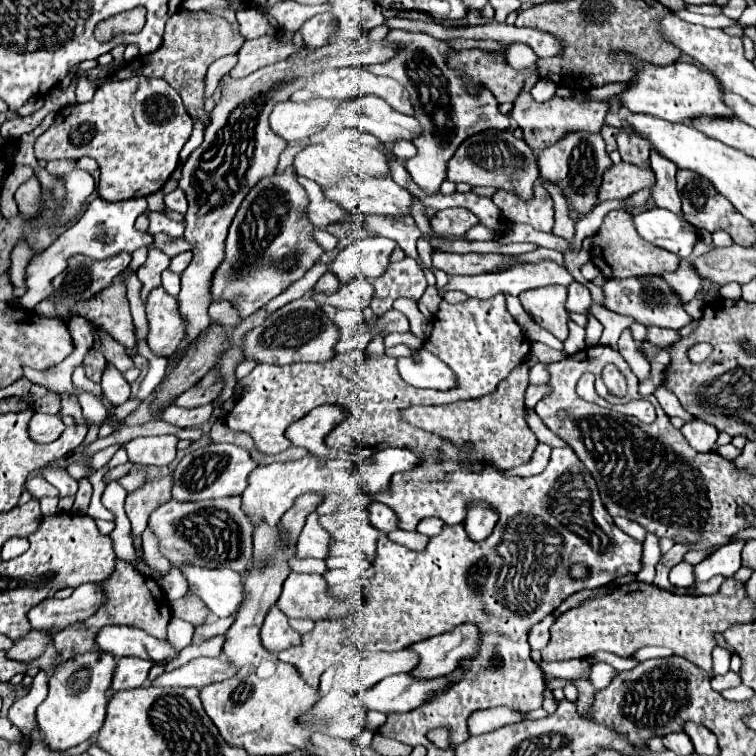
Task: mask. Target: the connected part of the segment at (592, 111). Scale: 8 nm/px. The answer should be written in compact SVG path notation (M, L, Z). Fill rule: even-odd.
M530 71L528 77L528 89L524 89L520 93L520 97L514 103L512 109L512 117L518 121L520 129L524 131L524 141L532 147L532 149L544 149L554 145L558 139L562 139L568 131L590 131L590 133L598 133L604 125L604 117L608 113L608 99L604 101L596 101L590 97L570 97L570 99L556 99L552 97L546 103L536 103L530 95L530 87L534 87L534 83L538 83L538 75L536 71Z

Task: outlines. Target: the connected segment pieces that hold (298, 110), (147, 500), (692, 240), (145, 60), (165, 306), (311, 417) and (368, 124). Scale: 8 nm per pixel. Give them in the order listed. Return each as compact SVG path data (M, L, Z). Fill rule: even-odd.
M314 99L306 103L278 103L270 115L270 125L286 141L300 141L322 131L338 111L338 101Z
M172 475L152 479L142 489L126 497L126 515L132 523L132 533L142 535L148 525L148 515L172 499Z
M656 207L636 215L634 223L638 233L646 241L676 253L680 259L690 259L692 249L698 241L698 233L690 223L686 223L672 211Z
M178 11L166 23L164 43L154 53L140 55L138 59L132 61L132 75L164 77L182 95L188 115L194 119L200 119L206 127L210 123L210 117L204 111L206 71L212 61L216 61L224 55L230 55L230 53L238 53L242 43L244 43L242 35L236 33L224 17L208 13L208 11L198 11L198 13Z
M162 287L152 289L146 303L148 317L148 345L154 353L170 357L184 339L184 319L178 311L178 301Z
M322 405L310 411L304 419L292 423L288 427L286 437L290 443L302 443L302 447L323 458L334 459L342 457L344 452L328 449L324 445L324 437L338 425L342 419L346 419L346 413L336 405Z
M372 95L342 103L338 119L346 127L366 129L382 143L394 143L398 139L412 141L416 135L422 135L422 127L414 117L394 111L386 101Z

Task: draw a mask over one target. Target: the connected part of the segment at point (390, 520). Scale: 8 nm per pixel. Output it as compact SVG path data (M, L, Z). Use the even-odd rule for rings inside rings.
M372 501L368 505L368 515L370 515L370 521L374 527L378 527L378 531L384 531L384 533L390 533L392 529L396 529L396 513L392 513L384 503L376 503Z

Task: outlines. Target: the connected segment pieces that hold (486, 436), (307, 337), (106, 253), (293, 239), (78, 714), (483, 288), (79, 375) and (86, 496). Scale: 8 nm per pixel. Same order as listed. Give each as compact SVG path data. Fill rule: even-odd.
M522 363L504 381L498 383L498 389L494 393L442 407L408 407L402 411L402 417L408 423L424 431L436 433L448 439L452 445L460 447L460 461L492 463L498 469L512 469L522 463L528 463L532 459L532 451L538 445L534 433L524 421L526 387L528 387L528 367ZM466 443L472 445L470 451L464 449Z
M304 295L270 313L260 327L254 327L246 335L246 357L256 359L258 363L274 365L290 365L296 361L328 361L336 355L334 345L338 339L340 329L334 325L334 321L324 317L324 311L314 299Z
M136 197L136 199L128 199L128 201L120 201L120 203L108 203L102 199L94 199L88 205L88 209L84 211L84 215L72 227L68 227L46 251L32 257L32 261L26 267L26 283L32 291L32 295L24 294L18 299L19 303L25 309L32 310L42 299L54 295L52 279L66 269L66 263L72 255L84 253L84 255L98 255L98 259L108 259L112 255L118 255L120 251L132 253L142 245L152 247L154 237L148 231L138 231L134 227L136 217L146 209L148 209L148 205L146 205L144 197Z
M294 167L260 179L246 195L226 239L226 259L212 279L212 299L228 299L242 317L262 309L270 299L286 291L320 259L324 249L312 239L314 225L306 215L308 197L296 183Z
M90 651L62 663L54 671L48 681L48 697L36 709L38 727L50 751L66 751L70 747L76 747L100 731L106 717L108 689L112 683L114 667L116 661L112 655Z
M542 259L536 263L524 263L524 265L516 265L510 267L506 271L498 271L498 273L484 273L484 275L474 275L474 277L450 277L444 289L438 289L438 295L444 297L448 291L462 291L468 297L476 297L476 299L490 299L498 293L508 293L508 295L520 295L522 291L528 289L536 289L536 287L546 287L546 285L562 285L568 287L572 283L572 275L558 265L556 261L550 259Z
M76 367L72 379L74 379L74 385L78 387L78 391L90 391L90 393L96 393L96 395L100 393L100 385L88 381L88 377L86 377L84 371L82 371L82 367Z
M89 476L79 480L79 488L75 495L75 502L73 504L71 513L86 514L91 495L93 492Z

